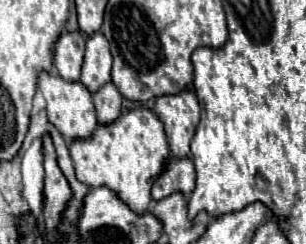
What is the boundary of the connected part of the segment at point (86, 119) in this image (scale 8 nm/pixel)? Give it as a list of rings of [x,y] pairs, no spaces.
[[[42,73],[38,81],[38,89],[42,91],[46,103],[48,103],[48,121],[66,137],[66,141],[80,141],[80,139],[90,139],[94,135],[94,129],[98,127],[94,105],[92,105],[92,95],[82,83],[70,83],[58,77],[56,73]]]

